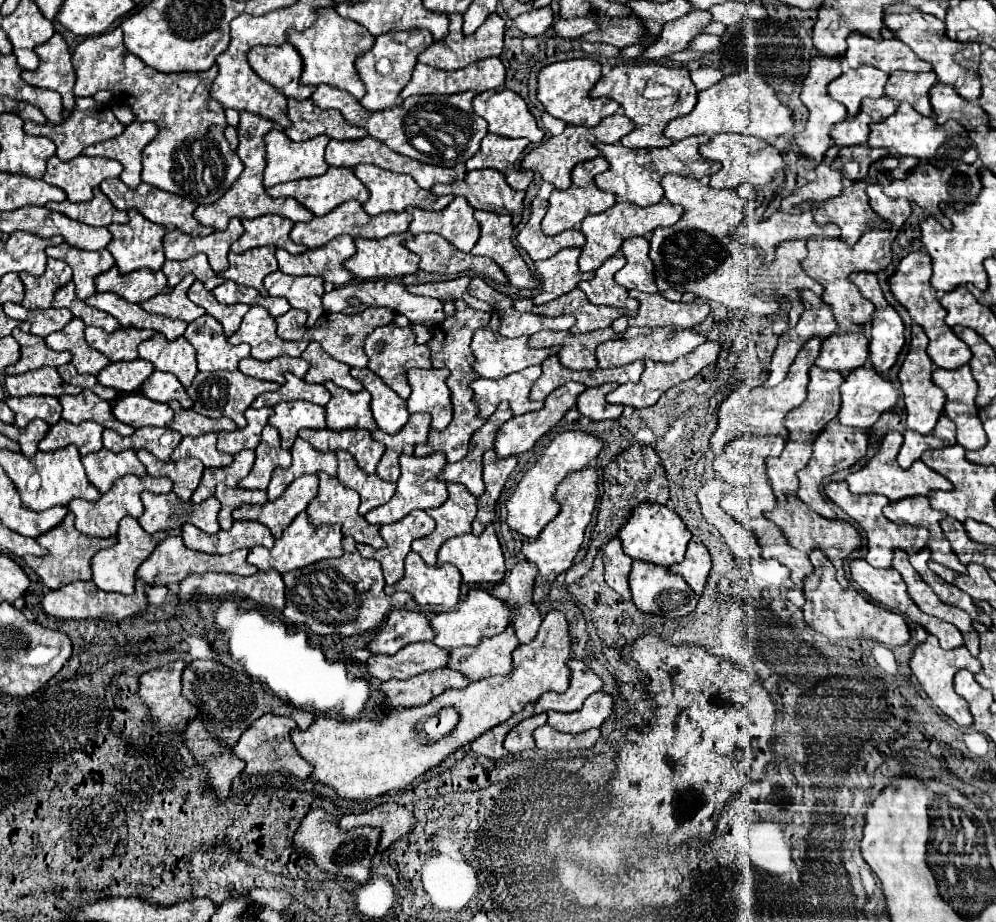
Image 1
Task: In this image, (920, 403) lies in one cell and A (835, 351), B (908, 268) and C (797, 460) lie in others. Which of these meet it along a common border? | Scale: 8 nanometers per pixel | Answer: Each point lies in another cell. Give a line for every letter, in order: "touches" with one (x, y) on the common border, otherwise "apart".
A: apart
B: touches (927, 343)
C: apart

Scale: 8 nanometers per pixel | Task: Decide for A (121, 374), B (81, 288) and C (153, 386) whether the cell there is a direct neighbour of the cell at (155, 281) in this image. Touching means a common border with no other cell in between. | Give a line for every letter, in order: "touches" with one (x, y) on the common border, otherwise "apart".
A: apart
B: touches (101, 273)
C: apart

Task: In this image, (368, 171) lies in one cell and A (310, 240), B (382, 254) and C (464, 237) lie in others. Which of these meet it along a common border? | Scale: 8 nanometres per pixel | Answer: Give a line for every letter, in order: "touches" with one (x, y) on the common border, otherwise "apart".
A: touches (381, 213)
B: apart
C: touches (427, 209)

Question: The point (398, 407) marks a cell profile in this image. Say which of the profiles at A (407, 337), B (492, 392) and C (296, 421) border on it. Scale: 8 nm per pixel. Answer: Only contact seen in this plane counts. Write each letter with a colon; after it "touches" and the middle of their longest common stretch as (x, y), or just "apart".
A: touches (386, 383)
B: apart
C: apart

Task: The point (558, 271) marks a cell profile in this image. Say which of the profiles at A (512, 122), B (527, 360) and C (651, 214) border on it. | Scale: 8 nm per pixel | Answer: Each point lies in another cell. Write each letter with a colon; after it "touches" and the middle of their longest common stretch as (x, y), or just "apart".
A: apart
B: apart
C: touches (578, 264)

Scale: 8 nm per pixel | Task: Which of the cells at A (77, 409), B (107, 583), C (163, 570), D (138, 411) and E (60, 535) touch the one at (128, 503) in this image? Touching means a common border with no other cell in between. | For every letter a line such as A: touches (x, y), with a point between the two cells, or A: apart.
A: apart
B: touches (122, 518)
C: apart
D: apart
E: touches (85, 533)

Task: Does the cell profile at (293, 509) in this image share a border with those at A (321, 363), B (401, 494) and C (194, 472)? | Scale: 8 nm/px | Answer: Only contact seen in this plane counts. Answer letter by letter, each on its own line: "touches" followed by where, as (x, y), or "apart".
A: apart
B: apart
C: apart

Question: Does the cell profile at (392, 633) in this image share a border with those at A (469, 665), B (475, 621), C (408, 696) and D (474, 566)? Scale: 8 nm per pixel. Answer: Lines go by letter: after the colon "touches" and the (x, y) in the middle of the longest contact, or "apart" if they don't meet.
A: apart
B: touches (431, 627)
C: apart
D: apart

